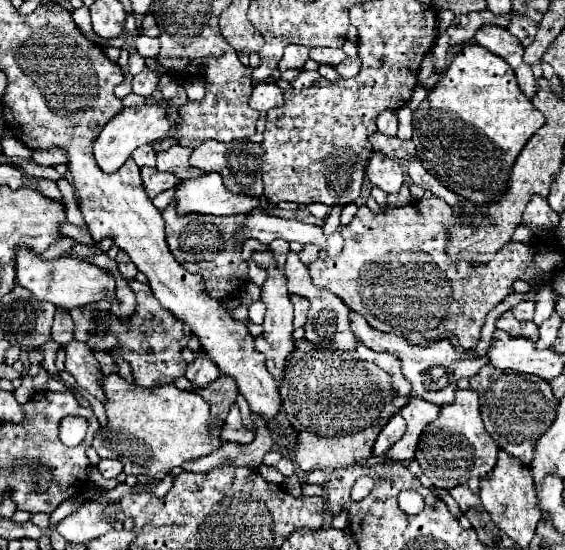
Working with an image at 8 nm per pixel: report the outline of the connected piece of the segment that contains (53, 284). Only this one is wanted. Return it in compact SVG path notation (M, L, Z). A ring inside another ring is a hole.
M20 250L16 258L16 282L24 288L28 288L36 298L48 300L56 306L66 306L66 308L78 308L86 304L94 304L98 300L108 298L114 302L114 276L104 272L102 268L90 264L81 258L54 258L54 260L40 260L40 256L34 256L32 250Z

